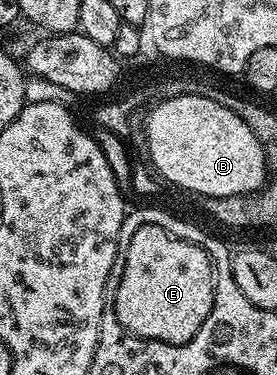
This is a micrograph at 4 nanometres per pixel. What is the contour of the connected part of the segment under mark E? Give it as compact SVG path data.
M139 226L139 230L135 230L135 234L131 234L131 238L124 245L123 263L119 268L119 276L120 272L121 281L117 284L117 297L114 300L112 297L111 307L115 310L115 314L119 318L121 325L132 336L138 336L144 340L158 340L159 342L167 342L168 344L185 344L196 334L199 326L203 326L207 314L211 314L211 310L213 309L213 260L207 254L207 250L203 250L195 242L187 242L183 238L179 238L175 234L163 230L159 226Z

